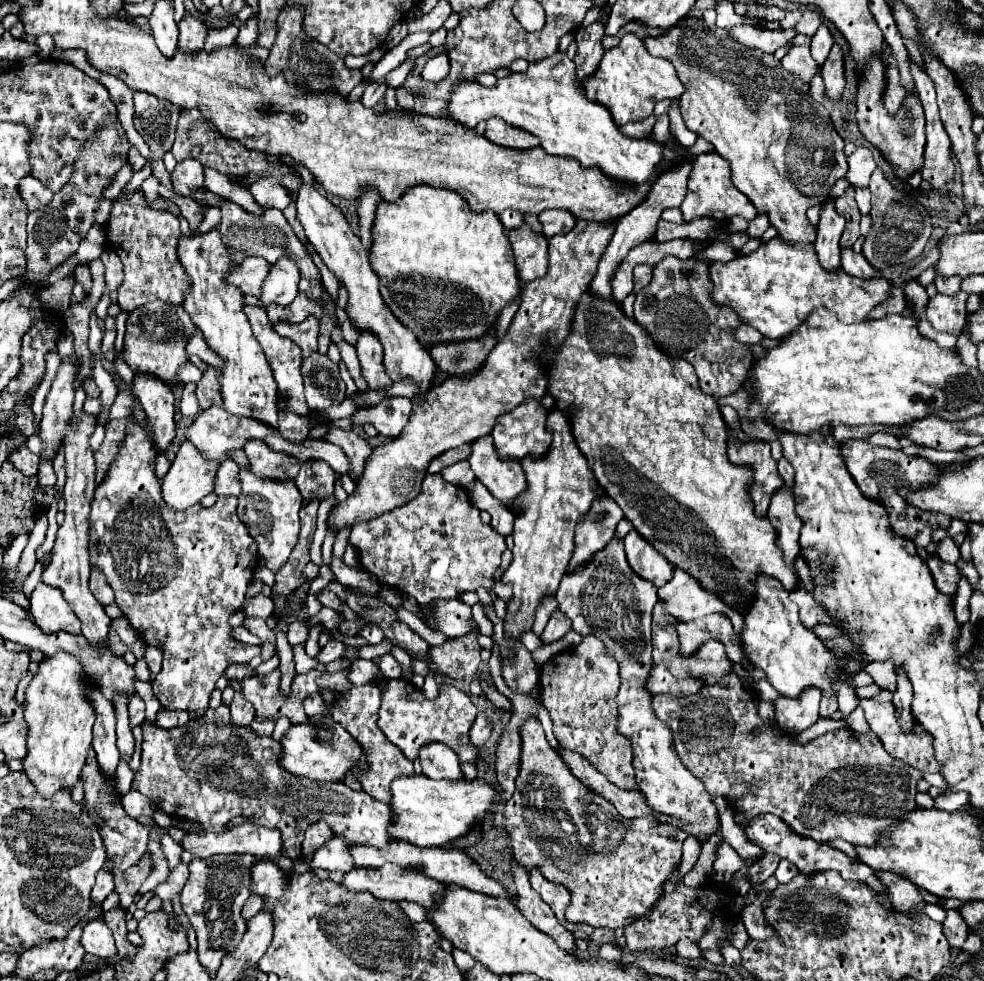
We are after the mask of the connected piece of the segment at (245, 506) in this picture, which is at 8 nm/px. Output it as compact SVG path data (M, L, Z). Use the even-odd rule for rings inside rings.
M251 467L239 469L239 481L241 481L241 495L239 499L239 517L243 525L247 527L249 535L259 545L259 555L267 559L267 569L277 573L285 561L289 559L291 549L297 543L299 537L299 509L303 505L303 497L293 485L293 479L275 481L275 479L261 479L257 477Z

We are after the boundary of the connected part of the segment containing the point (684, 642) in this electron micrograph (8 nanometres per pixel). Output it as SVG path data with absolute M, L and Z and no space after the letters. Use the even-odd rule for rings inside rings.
M711 613L701 619L681 623L677 627L679 637L681 637L681 655L691 657L697 653L697 649L709 641L717 639L727 647L727 655L731 661L741 663L743 659L743 645L739 641L739 635L733 631L731 619L725 613Z

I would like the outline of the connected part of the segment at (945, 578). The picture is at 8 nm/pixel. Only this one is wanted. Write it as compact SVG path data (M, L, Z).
M931 555L927 565L929 565L929 571L933 573L937 589L945 591L945 595L955 595L957 581L959 581L959 569L955 565L945 565L937 555Z

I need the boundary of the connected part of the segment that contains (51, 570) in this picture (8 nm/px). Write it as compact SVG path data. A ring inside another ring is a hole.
M83 413L77 421L69 423L65 433L65 469L67 469L67 483L63 487L63 501L65 501L65 521L57 531L57 541L53 547L53 557L49 567L43 573L43 581L63 589L63 597L73 605L73 611L81 619L81 631L93 649L105 647L105 637L111 619L103 611L103 605L93 597L89 591L89 505L95 493L95 459L89 445L89 437L93 435L97 419L93 415Z

